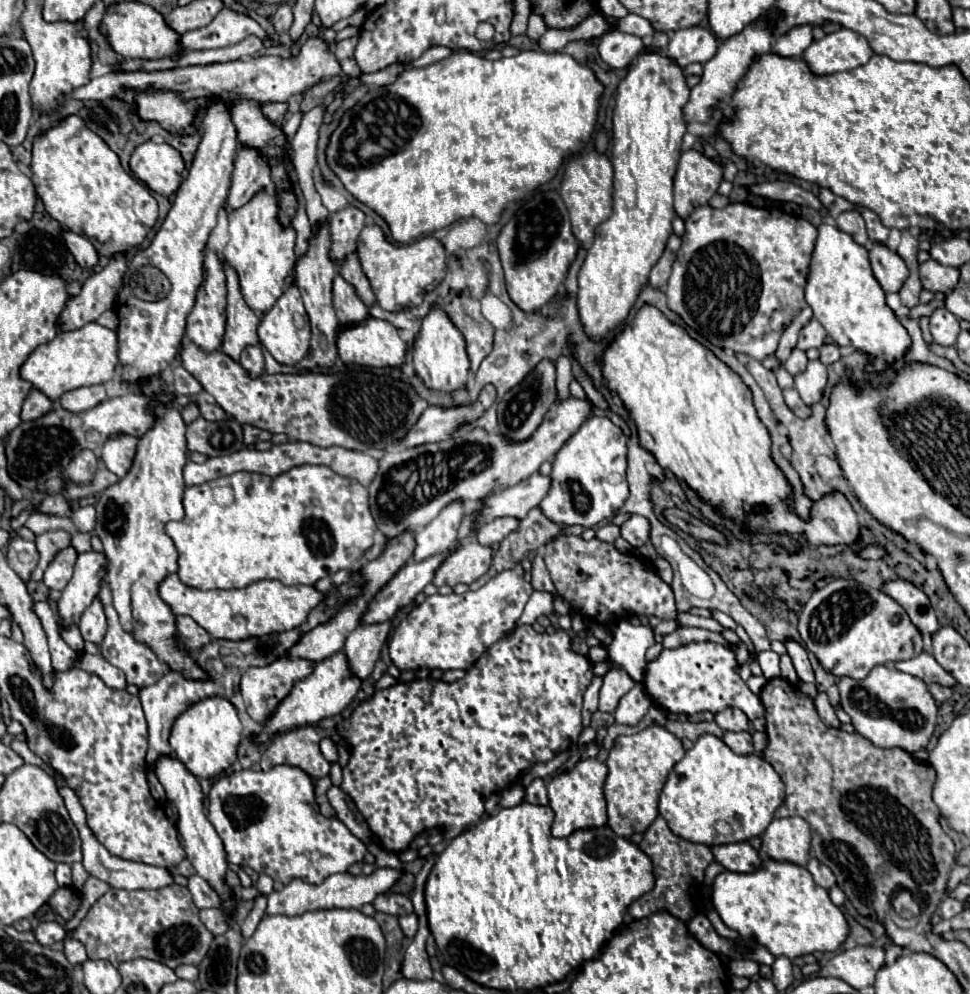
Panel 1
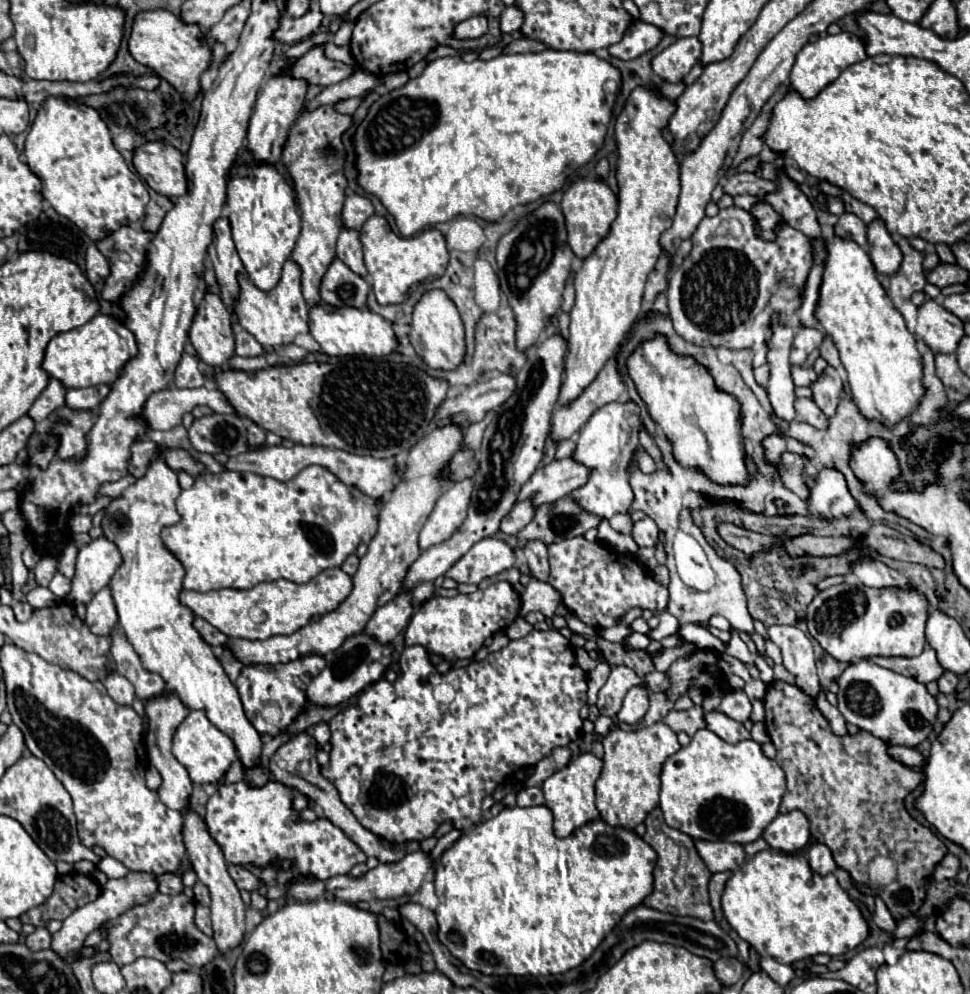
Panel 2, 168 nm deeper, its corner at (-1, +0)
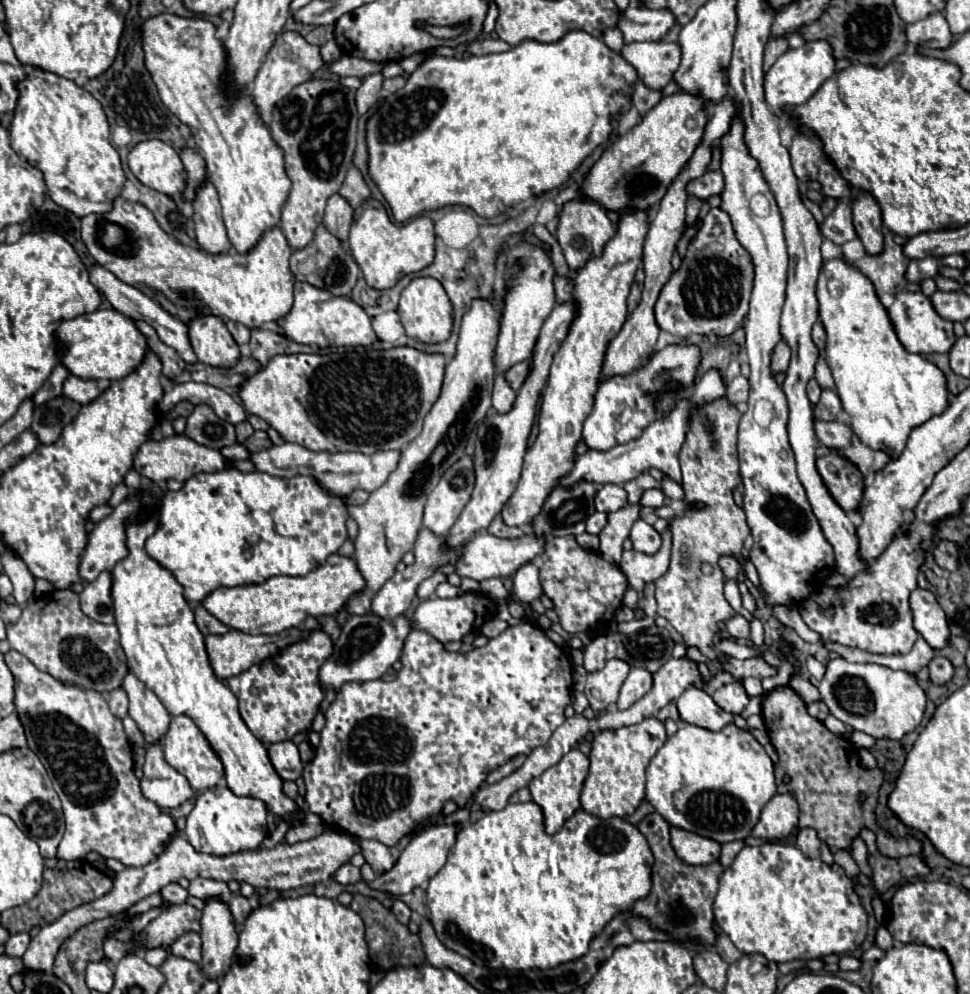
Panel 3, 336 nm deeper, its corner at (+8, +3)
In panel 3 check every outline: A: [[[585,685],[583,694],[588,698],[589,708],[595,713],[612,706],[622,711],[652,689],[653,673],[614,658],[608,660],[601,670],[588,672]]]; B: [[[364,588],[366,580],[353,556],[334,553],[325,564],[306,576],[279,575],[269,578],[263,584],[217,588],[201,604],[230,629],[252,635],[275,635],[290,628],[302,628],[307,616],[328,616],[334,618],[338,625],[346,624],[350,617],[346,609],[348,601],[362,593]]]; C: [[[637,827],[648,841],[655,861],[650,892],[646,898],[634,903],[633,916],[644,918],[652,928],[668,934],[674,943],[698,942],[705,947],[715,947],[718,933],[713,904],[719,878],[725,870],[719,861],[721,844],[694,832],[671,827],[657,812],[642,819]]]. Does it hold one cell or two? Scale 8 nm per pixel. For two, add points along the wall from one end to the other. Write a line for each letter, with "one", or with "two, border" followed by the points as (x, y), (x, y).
A: two, border (631, 667), (620, 686), (614, 705)
B: one
C: two, border (670, 826), (669, 843), (683, 861), (694, 865), (718, 861)

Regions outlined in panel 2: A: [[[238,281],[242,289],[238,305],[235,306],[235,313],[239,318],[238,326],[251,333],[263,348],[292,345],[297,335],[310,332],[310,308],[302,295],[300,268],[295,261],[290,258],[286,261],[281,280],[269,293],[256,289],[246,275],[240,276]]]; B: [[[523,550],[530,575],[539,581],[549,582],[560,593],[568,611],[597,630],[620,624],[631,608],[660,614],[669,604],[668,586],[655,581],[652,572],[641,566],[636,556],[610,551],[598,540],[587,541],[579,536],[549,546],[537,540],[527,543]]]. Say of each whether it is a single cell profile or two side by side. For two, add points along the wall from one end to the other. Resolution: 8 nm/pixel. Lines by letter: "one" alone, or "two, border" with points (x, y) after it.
A: one
B: two, border (548, 546), (548, 564), (548, 581)

